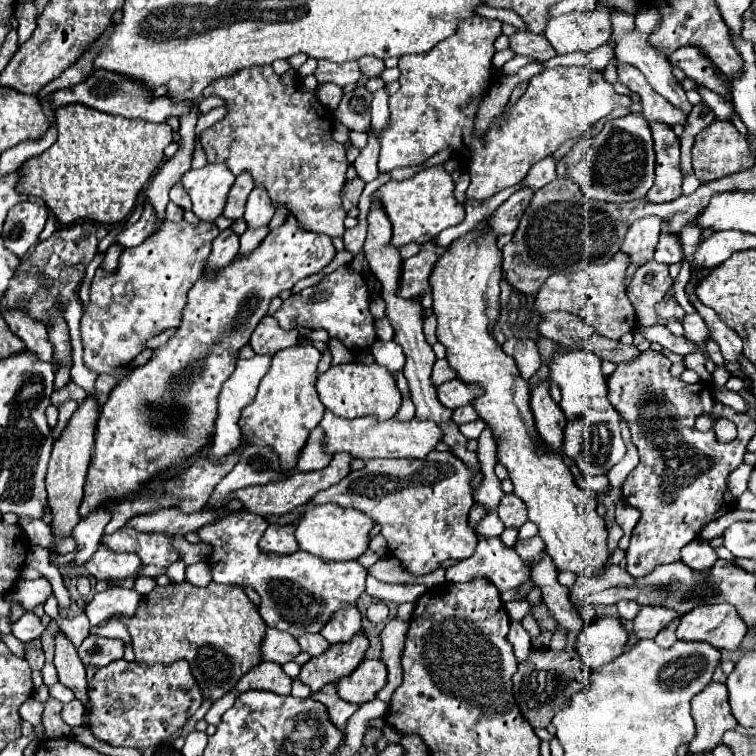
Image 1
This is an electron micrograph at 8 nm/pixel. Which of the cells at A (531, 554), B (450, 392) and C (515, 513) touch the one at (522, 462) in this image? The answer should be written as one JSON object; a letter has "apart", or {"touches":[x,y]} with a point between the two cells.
{"A":{"touches":[542,541]},"B":{"touches":[472,383]},"C":{"touches":[523,504]}}

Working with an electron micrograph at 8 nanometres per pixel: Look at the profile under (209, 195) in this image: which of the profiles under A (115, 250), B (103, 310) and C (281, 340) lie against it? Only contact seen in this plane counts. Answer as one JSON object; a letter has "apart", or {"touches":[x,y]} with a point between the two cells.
{"A":"apart","B":{"touches":[207,221]},"C":"apart"}

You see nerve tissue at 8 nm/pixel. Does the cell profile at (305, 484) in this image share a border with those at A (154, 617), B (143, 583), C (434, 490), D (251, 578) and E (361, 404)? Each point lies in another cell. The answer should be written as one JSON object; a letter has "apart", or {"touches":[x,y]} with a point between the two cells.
{"A":"apart","B":"apart","C":{"touches":[329,486]},"D":{"touches":[253,512]},"E":"apart"}

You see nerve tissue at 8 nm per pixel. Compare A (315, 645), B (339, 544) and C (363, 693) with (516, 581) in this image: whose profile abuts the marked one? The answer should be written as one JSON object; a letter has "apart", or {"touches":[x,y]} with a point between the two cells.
{"A":"apart","B":"apart","C":"apart"}

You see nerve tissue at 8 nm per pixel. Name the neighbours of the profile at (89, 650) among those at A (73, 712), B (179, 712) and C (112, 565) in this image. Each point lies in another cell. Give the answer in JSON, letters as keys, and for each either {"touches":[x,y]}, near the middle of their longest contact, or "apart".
{"A":"apart","B":{"touches":[109,663]},"C":"apart"}

